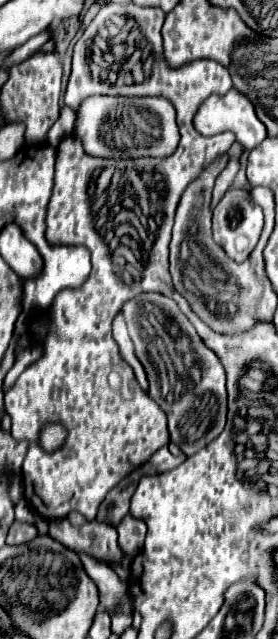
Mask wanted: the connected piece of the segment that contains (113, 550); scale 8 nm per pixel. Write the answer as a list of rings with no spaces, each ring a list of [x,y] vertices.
[[[67,518],[53,520],[49,524],[49,536],[75,552],[85,552],[105,562],[119,562],[123,568],[129,568],[129,560],[123,558],[123,552],[117,544],[117,530],[109,524],[85,522],[83,526],[75,528]]]

